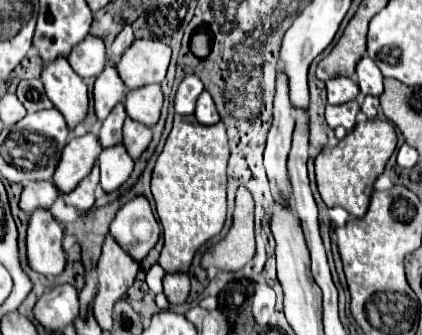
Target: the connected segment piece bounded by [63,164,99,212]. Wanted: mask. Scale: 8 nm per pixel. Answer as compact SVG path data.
M95 164L91 174L85 180L81 180L73 192L63 196L63 200L65 200L65 204L71 204L77 210L87 212L95 204L95 190L97 190L97 186L99 186L99 166Z

